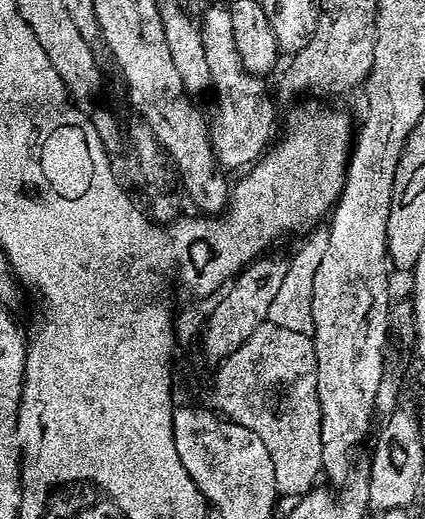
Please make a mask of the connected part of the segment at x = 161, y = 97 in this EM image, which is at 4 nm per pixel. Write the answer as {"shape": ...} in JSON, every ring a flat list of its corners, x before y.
{"shape":[[161,20,144,21,144,34,136,40,136,46,132,48,136,50,116,50,112,62,114,66,118,65,118,70,126,81,134,114,152,128,173,169,178,169,187,196,202,209,199,211,206,216,221,215,227,209,232,186,229,181,226,183,226,174,214,157,207,119,202,119,201,112,194,107,195,99,180,80,175,61,168,50]]}

